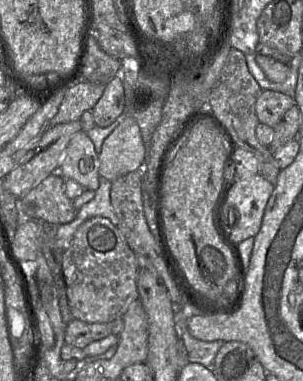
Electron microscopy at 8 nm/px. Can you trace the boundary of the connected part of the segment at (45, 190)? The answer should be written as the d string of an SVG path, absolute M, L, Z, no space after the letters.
M52 173L24 197L16 199L16 209L20 216L29 216L33 220L53 224L65 224L73 221L78 209L65 192L65 178L60 173Z

